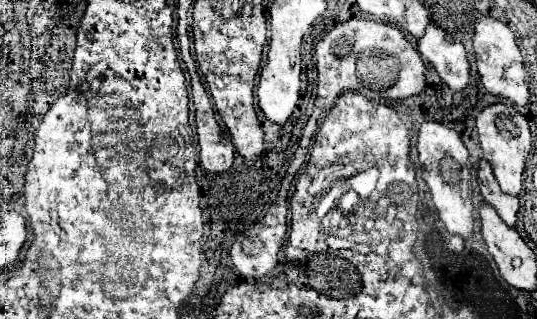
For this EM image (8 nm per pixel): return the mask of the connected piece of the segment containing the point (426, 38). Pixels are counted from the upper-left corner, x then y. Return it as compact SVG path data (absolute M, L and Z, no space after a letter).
M428 26L418 40L418 52L428 58L438 76L452 88L464 90L470 82L470 64L462 42L450 38L442 28Z

